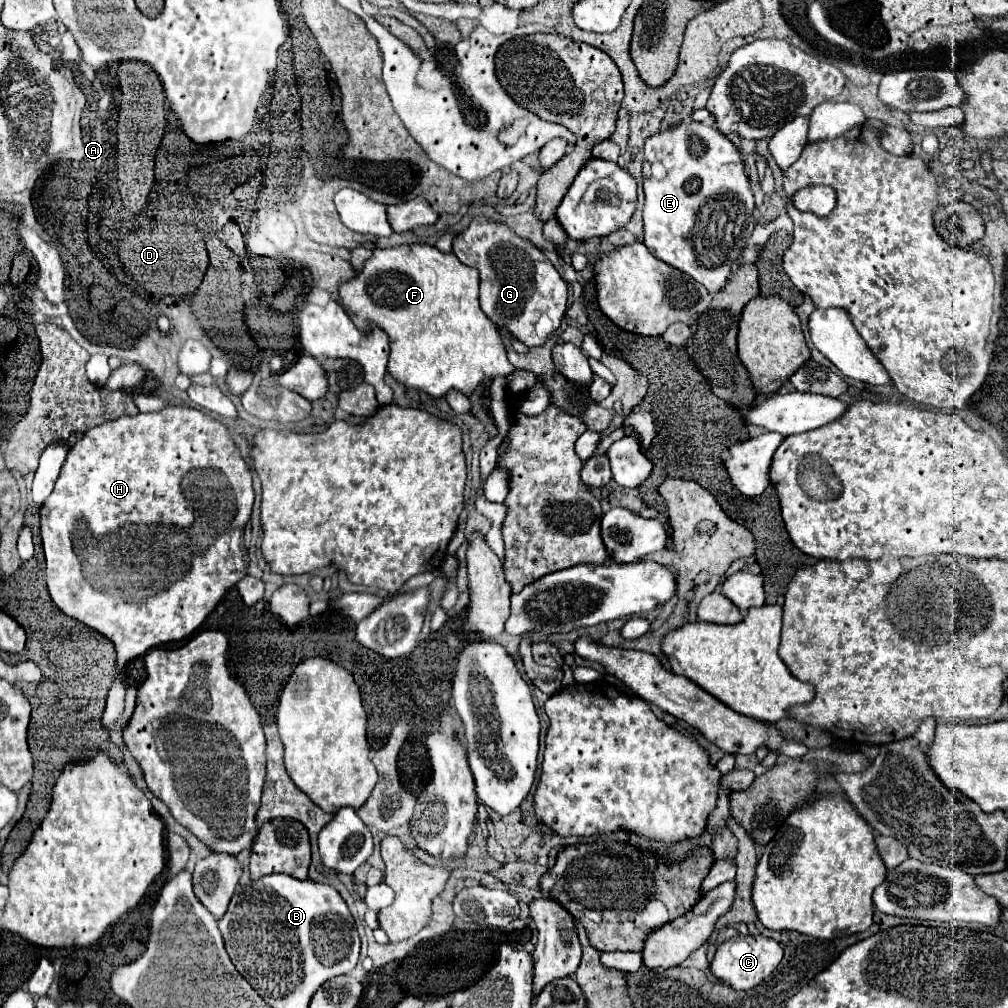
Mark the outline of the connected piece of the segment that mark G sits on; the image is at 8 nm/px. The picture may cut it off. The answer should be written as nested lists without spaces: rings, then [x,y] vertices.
[[[476,216],[466,232],[454,238],[456,258],[480,272],[480,308],[496,324],[526,346],[542,346],[566,316],[568,286],[550,260],[508,226]]]

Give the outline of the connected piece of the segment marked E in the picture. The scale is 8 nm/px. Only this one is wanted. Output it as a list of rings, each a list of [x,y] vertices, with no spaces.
[[[692,120],[690,124],[676,124],[674,128],[652,134],[644,142],[642,178],[646,194],[644,244],[648,250],[656,258],[704,284],[710,294],[722,290],[730,276],[732,264],[738,260],[756,226],[750,178],[746,176],[744,162],[740,162],[736,146],[718,128],[706,126],[704,122]]]

